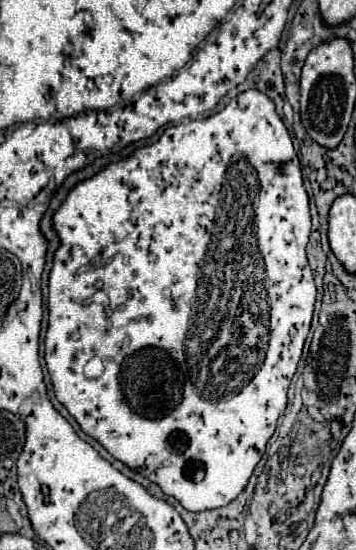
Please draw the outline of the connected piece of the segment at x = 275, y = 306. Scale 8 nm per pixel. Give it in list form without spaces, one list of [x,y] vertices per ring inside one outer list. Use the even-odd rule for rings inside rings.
[[[248,89],[236,95],[234,99],[230,99],[230,103],[220,113],[214,113],[208,119],[186,121],[164,129],[162,137],[156,143],[148,147],[140,147],[130,157],[110,163],[94,177],[76,183],[68,191],[66,199],[60,203],[58,211],[54,213],[52,229],[56,231],[60,245],[54,251],[54,267],[50,271],[50,283],[48,283],[50,293],[48,293],[48,331],[44,339],[44,347],[46,347],[44,361],[52,379],[56,399],[68,409],[68,413],[78,421],[80,429],[86,435],[94,437],[114,459],[122,461],[128,469],[136,469],[152,483],[156,483],[168,497],[174,497],[186,511],[198,513],[198,511],[228,505],[248,485],[254,467],[262,459],[268,439],[274,435],[276,421],[286,409],[286,391],[290,387],[290,381],[300,361],[302,345],[310,329],[314,301],[316,301],[314,275],[304,251],[310,237],[308,193],[304,189],[302,169],[300,169],[298,155],[292,147],[290,133],[282,123],[282,119],[278,117],[274,101],[258,89]],[[250,205],[254,209],[254,237],[258,245],[250,245]],[[96,291],[106,291],[110,299],[108,307],[100,303],[82,307],[82,301],[92,297]],[[128,291],[132,291],[132,299],[126,297]]]

